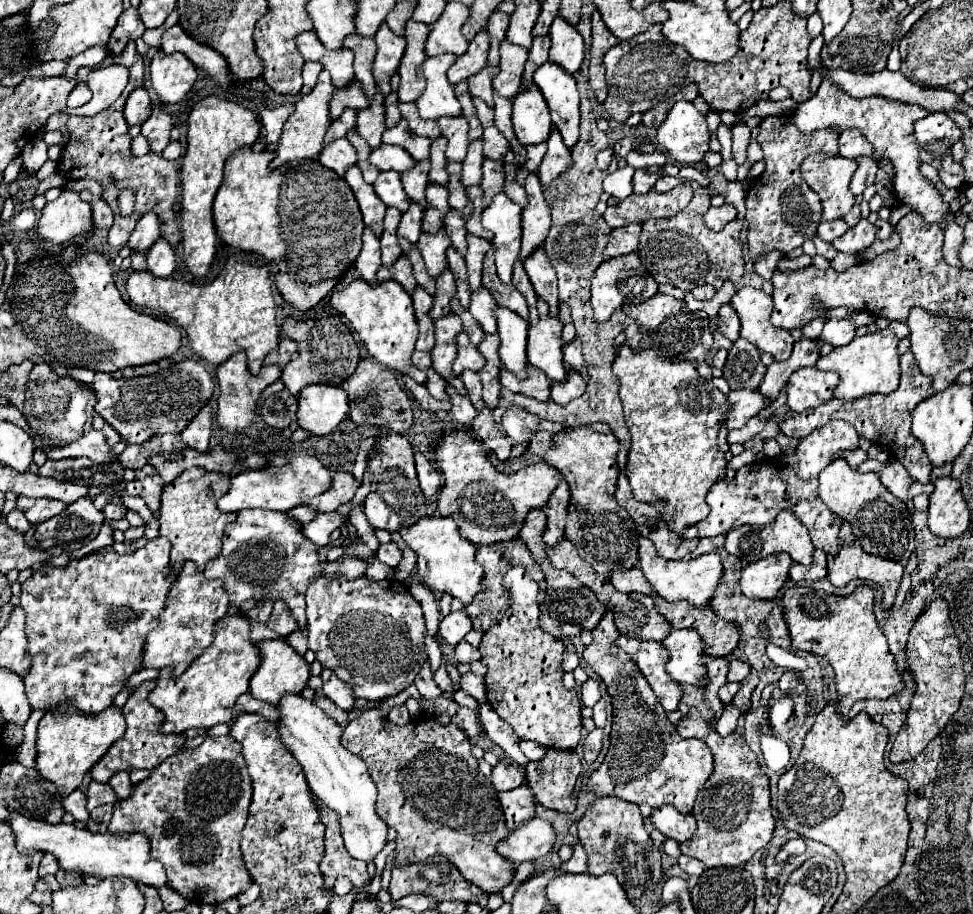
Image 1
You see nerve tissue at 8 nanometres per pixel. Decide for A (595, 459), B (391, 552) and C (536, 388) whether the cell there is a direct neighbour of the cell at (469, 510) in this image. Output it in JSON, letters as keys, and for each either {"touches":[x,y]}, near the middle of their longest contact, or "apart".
{"A":{"touches":[531,465]},"B":"apart","C":"apart"}

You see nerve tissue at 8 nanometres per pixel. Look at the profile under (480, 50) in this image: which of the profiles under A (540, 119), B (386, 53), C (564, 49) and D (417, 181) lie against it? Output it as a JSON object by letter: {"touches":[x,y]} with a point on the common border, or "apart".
{"A":"apart","B":"apart","C":"apart","D":"apart"}

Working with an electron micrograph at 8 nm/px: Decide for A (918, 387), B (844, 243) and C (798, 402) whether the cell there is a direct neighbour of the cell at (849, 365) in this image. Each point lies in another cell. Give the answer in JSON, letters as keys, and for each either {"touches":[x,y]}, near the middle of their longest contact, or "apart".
{"A":{"touches":[877,393]},"B":"apart","C":{"touches":[831,371]}}

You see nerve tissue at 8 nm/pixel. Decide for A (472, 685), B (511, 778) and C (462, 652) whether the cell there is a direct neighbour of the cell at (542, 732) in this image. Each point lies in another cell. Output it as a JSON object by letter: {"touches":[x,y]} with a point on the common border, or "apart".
{"A":{"touches":[485,689]},"B":"apart","C":{"touches":[481,652]}}

